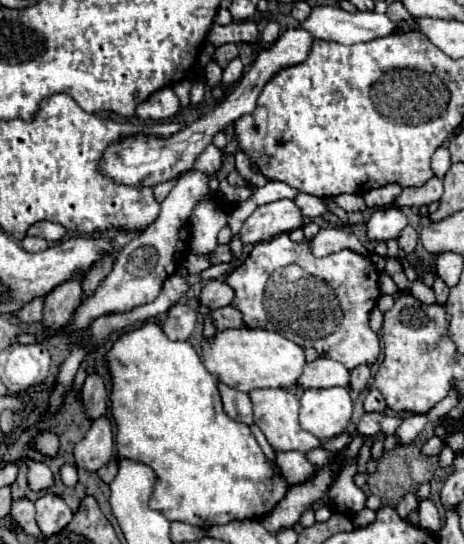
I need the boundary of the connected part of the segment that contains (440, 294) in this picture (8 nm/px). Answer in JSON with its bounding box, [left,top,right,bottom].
[432,267,448,303]

